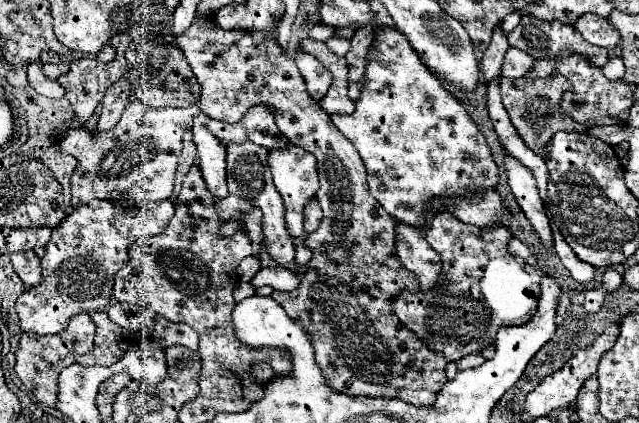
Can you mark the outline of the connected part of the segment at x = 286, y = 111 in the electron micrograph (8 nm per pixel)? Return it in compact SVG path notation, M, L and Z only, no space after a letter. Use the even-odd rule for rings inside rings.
M213 17L195 19L193 25L177 35L177 43L181 51L185 53L187 63L191 65L199 85L201 85L201 99L199 107L201 111L217 121L237 123L249 107L253 105L267 105L275 113L275 121L279 131L287 137L291 145L297 145L305 151L311 151L317 159L317 173L319 173L319 191L317 201L323 209L323 221L317 231L305 237L305 245L313 251L313 259L307 265L309 271L303 275L301 285L295 291L279 293L273 291L273 299L287 311L291 319L297 319L307 333L311 335L311 341L315 345L315 359L321 371L325 373L327 381L335 391L347 393L347 395L367 395L367 397L399 397L405 403L429 407L435 403L437 393L447 383L445 377L445 365L449 363L443 355L431 351L421 339L415 337L391 311L391 299L395 299L401 291L419 291L417 277L403 267L403 263L397 257L395 251L395 219L379 207L377 199L371 199L371 193L367 191L367 179L363 171L363 163L359 159L359 153L339 131L335 131L329 113L307 95L303 77L299 75L299 69L295 61L283 51L283 47L277 41L277 25L269 31L249 31L235 27L231 31L221 29L215 25ZM347 237L355 237L355 243L349 243ZM323 243L347 243L351 255L347 257L347 263L341 263L335 267L335 263L327 263L323 259L321 245Z

